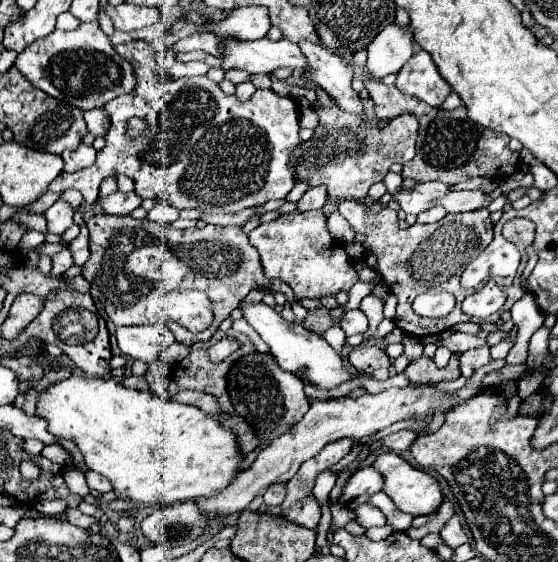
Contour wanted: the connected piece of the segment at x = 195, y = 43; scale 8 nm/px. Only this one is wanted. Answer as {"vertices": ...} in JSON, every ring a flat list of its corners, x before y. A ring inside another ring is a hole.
{"vertices":[[195,33,195,35,187,37,187,39,177,41,177,43,173,45,173,51,179,53,179,51,203,49,203,51,209,51,211,55,215,55,215,57,221,59,221,51,219,51,221,47,217,47,217,43,221,43,219,37,215,37,215,35,211,35,211,33]]}

